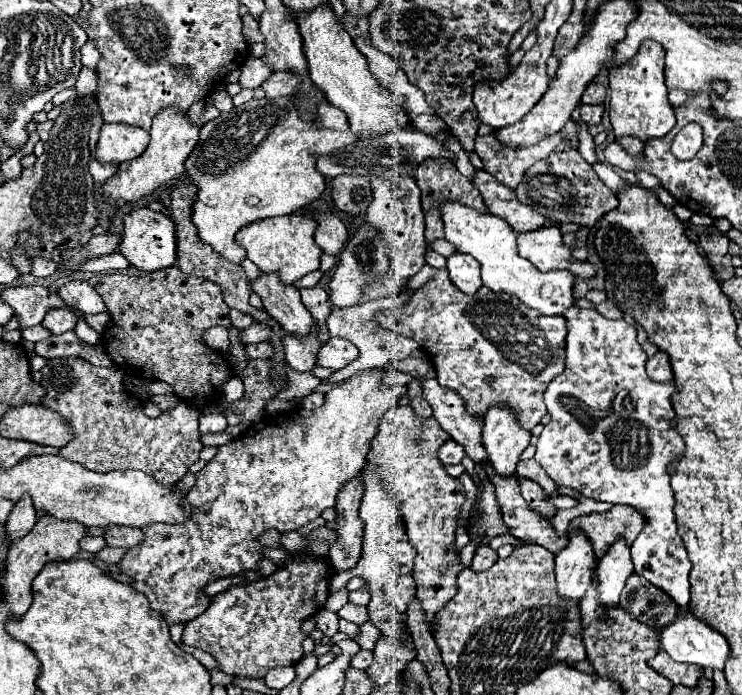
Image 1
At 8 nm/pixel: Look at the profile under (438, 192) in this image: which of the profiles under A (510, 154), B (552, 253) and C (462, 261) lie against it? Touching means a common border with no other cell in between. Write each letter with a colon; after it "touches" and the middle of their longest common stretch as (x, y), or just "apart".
A: apart
B: apart
C: apart

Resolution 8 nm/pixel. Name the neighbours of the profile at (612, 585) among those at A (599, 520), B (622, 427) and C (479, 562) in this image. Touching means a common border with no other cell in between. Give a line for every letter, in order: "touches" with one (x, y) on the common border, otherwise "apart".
A: touches (613, 544)
B: touches (631, 560)
C: apart

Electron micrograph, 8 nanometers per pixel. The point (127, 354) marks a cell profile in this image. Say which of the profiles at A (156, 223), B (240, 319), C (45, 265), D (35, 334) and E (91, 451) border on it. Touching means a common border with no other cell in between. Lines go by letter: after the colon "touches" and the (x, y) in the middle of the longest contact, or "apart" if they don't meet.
A: touches (161, 269)
B: touches (229, 317)
C: apart
D: apart
E: touches (190, 405)

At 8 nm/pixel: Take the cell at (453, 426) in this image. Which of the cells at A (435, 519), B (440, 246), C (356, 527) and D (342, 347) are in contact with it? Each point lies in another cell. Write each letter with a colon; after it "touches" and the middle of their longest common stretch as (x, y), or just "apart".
A: touches (441, 426)
B: apart
C: apart
D: apart

